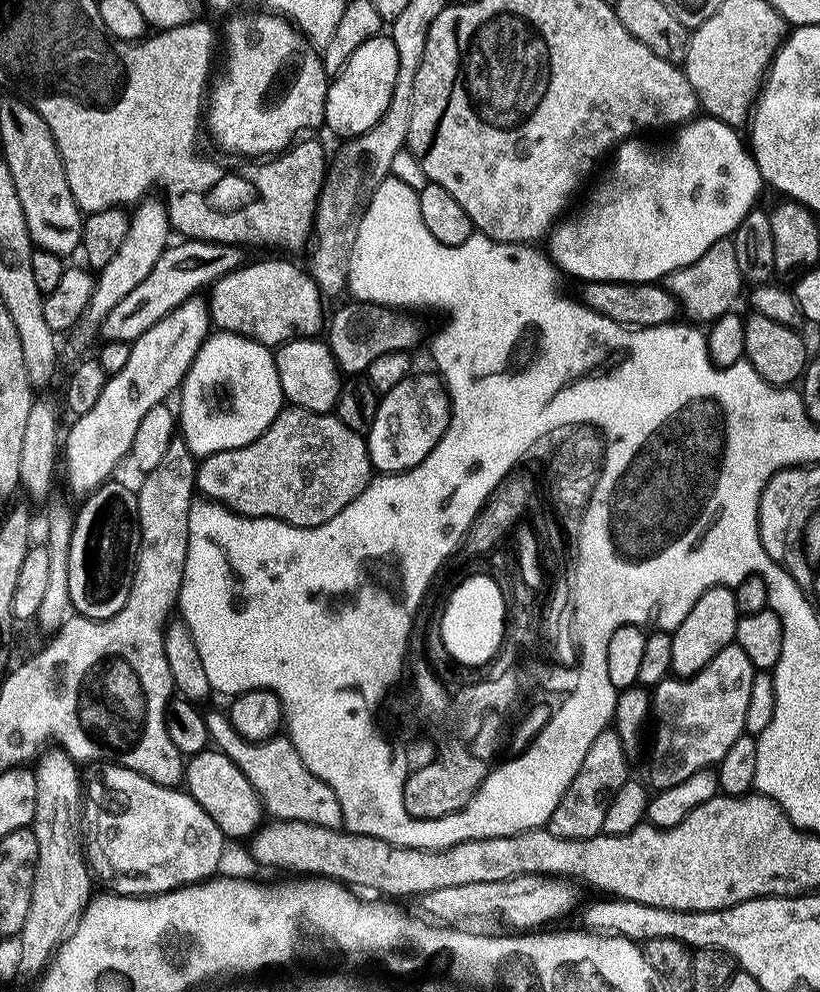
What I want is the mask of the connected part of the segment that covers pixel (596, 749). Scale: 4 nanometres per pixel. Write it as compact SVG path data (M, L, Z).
M609 728L598 736L586 754L583 766L577 769L574 782L569 785L567 794L560 800L546 826L556 840L592 840L603 833L609 803L632 774L627 759L629 760L628 753L615 729Z

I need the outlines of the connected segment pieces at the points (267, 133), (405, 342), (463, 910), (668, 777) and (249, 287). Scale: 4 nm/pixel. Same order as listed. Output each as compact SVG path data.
M244 14L233 15L228 29L222 32L223 39L228 39L228 65L224 77L215 81L206 104L206 132L232 156L271 158L287 152L305 134L315 133L315 128L325 127L330 77L324 69L323 55L291 20L275 14L240 15Z
M348 302L345 308L331 313L326 328L326 343L334 354L341 373L356 378L366 374L370 366L391 352L408 352L416 340L416 328L407 320L405 313L391 308L382 308L378 304Z
M519 876L506 882L478 882L478 886L438 890L419 897L418 904L424 907L425 917L449 928L483 933L487 924L505 920L512 930L540 930L545 926L555 925L552 924L555 920L562 919L576 907L579 909L579 891L581 889L573 881L555 876Z
M733 646L722 650L706 670L691 678L664 678L654 688L652 697L652 716L656 720L656 741L652 744L652 784L656 792L665 792L674 786L682 786L686 778L694 778L694 774L715 769L724 761L726 754L742 738L747 726L746 716L750 705L751 690L757 671L750 658L746 658L746 650Z
M284 260L251 264L223 276L211 289L212 322L219 331L249 336L273 350L297 338L319 337L325 331L325 297L303 267L295 268Z

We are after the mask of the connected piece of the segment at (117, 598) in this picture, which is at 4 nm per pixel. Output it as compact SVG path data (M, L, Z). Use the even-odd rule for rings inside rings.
M109 482L102 485L83 501L84 509L75 517L72 545L70 546L70 602L75 615L91 620L114 618L126 606L136 573L140 549L140 515L138 495L124 484Z

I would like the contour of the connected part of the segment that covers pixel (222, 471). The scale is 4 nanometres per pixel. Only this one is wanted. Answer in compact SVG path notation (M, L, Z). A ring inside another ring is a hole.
M288 406L285 407L283 412L278 414L278 418L272 423L270 430L266 430L266 434L262 434L262 438L258 438L258 442L233 452L219 452L213 456L203 457L196 474L196 486L199 495L205 501L220 504L231 512L238 513L240 516L249 516L252 520L280 520L283 524L289 524L295 528L317 528L336 518L346 506L352 505L358 497L365 493L365 490L372 484L373 479L374 469L371 464L367 439L365 437L360 436L354 430L350 430L350 426L346 426L335 414L323 416L317 412Z

